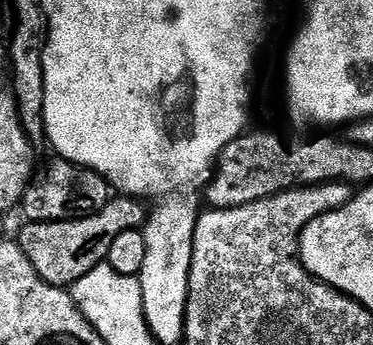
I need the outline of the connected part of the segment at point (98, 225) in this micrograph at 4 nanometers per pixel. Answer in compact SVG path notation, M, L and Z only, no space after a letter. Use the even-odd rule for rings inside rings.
M125 195L115 196L96 215L79 221L32 221L23 224L22 234L16 237L19 247L28 255L32 267L50 285L72 287L92 267L103 264L108 251L120 235L129 229L142 229L148 221L148 209L141 200Z

